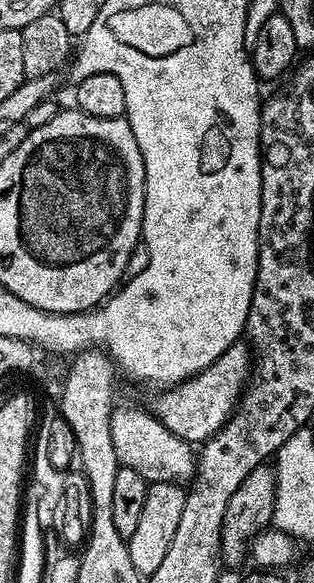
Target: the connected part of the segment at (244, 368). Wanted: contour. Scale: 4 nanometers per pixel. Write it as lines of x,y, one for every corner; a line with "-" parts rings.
247,343
232,344
209,368
202,370
197,376
191,376
190,379
161,391
164,393
150,405
150,411
160,419
162,426
166,426
166,430
178,434
178,438
182,438
187,444
203,445
236,411
236,405
240,403
250,379
253,364
254,356

